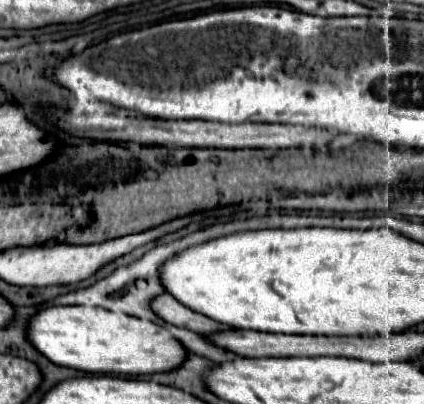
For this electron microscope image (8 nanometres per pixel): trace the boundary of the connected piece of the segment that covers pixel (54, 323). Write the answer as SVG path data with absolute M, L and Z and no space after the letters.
M46 307L26 325L26 341L56 365L114 375L148 375L170 371L184 361L184 347L156 325L94 307Z

